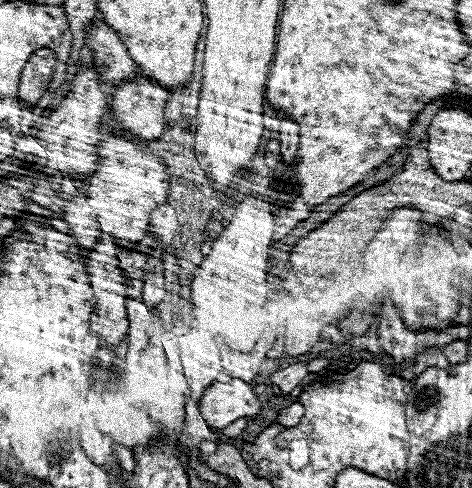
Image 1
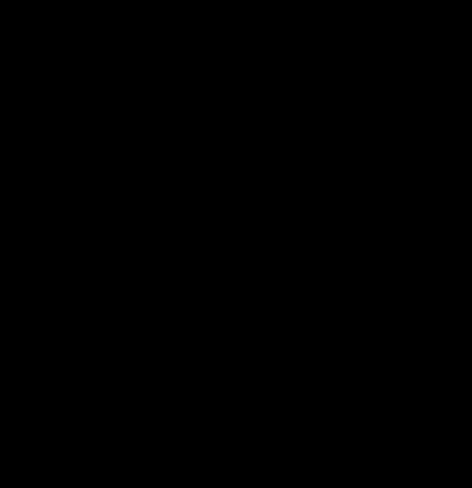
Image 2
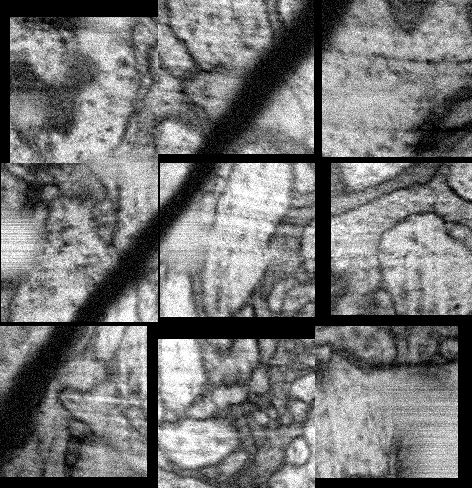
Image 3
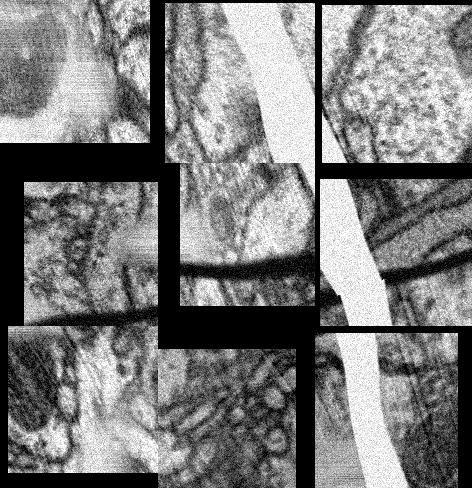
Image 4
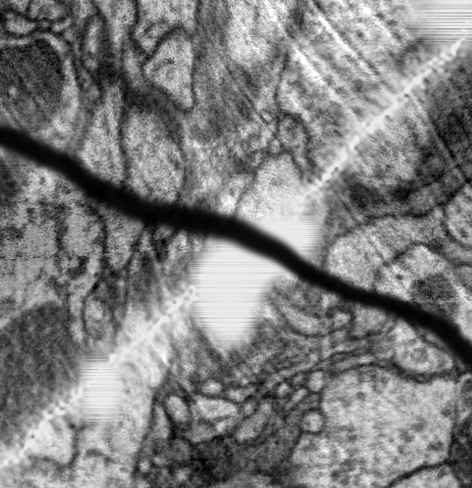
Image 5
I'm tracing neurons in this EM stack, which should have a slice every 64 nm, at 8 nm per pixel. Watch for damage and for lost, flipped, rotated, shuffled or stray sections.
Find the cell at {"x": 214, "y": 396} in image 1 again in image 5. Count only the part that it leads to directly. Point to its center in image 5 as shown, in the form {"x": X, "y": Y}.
{"x": 214, "y": 417}

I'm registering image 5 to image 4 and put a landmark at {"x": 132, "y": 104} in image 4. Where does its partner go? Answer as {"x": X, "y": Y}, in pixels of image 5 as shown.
{"x": 159, "y": 119}

